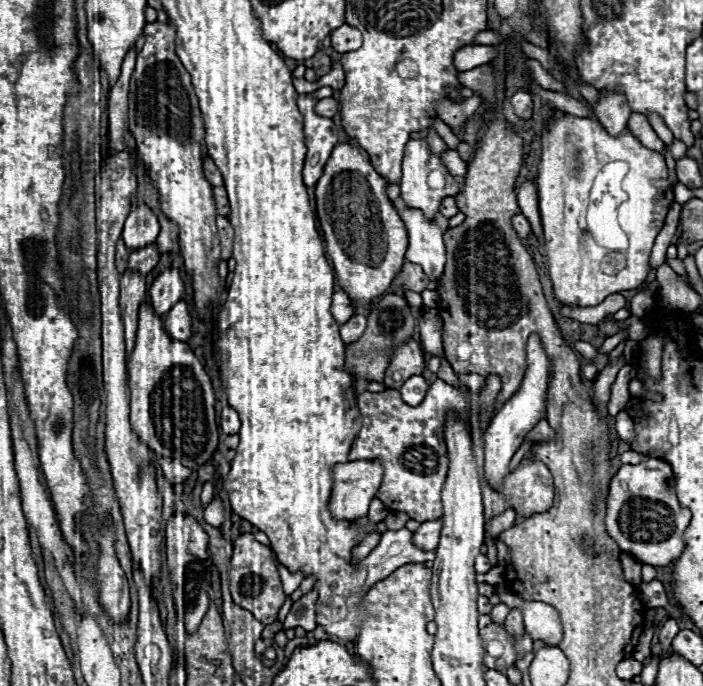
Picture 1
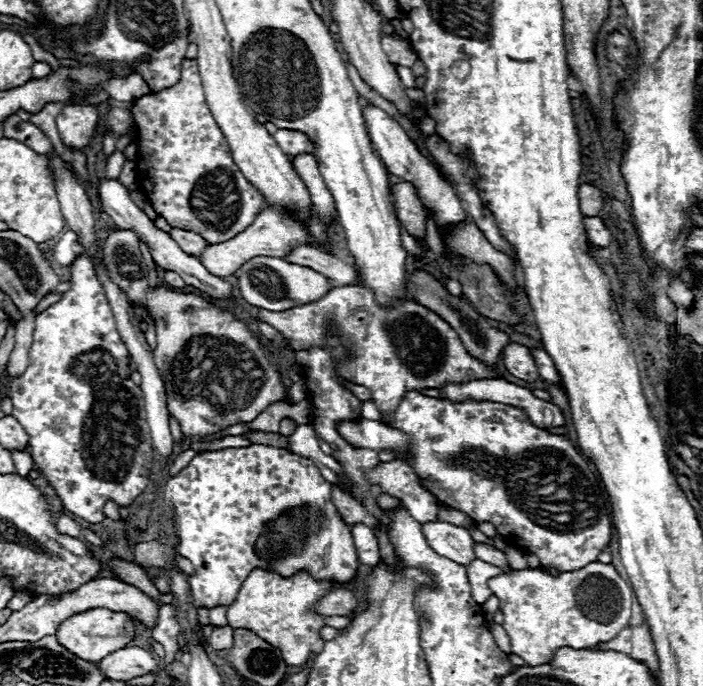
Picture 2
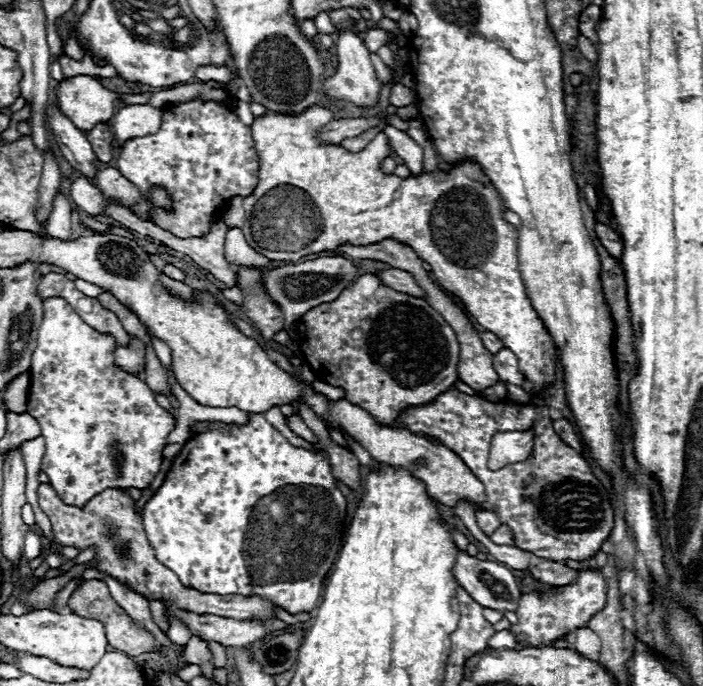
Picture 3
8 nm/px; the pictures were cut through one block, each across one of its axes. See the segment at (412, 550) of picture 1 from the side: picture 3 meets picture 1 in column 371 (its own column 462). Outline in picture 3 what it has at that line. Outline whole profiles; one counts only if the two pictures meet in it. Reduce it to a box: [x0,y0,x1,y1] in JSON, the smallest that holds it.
[456,552,522,612]

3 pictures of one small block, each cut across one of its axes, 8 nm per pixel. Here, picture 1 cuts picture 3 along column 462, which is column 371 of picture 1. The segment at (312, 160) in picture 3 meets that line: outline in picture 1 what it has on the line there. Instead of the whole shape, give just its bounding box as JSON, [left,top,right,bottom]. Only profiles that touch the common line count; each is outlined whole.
[316,142,408,306]

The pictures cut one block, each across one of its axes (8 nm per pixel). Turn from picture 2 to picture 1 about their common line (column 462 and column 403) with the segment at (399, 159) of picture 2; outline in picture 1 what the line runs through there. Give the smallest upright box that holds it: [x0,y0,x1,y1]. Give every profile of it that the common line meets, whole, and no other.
[400,208,446,282]

